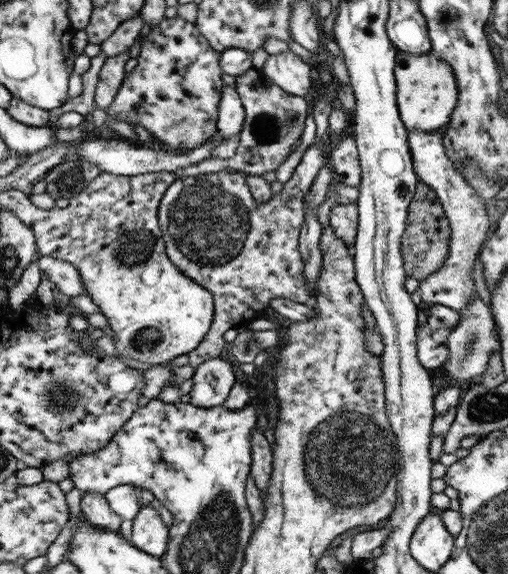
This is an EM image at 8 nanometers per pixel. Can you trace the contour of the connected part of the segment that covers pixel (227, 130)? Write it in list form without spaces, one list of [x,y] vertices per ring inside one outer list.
[[[224,85],[221,90],[219,101],[218,120],[215,126],[218,128],[218,135],[221,138],[230,138],[241,131],[243,123],[244,108],[238,93],[232,86]]]

